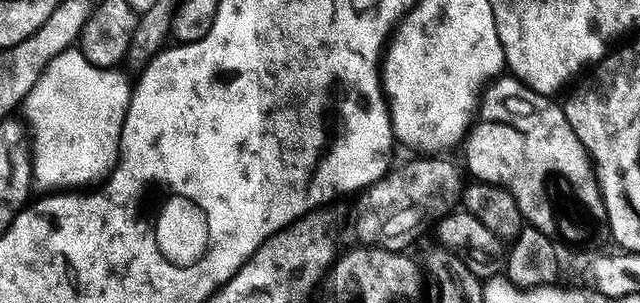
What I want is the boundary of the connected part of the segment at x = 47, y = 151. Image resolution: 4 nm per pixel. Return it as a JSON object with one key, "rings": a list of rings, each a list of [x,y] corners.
{"rings":[[[71,48],[60,52],[44,68],[40,80],[28,92],[20,110],[26,113],[32,178],[46,189],[43,191],[90,188],[101,183],[114,169],[132,89],[131,79],[126,79],[120,71],[94,66],[81,49]]]}

